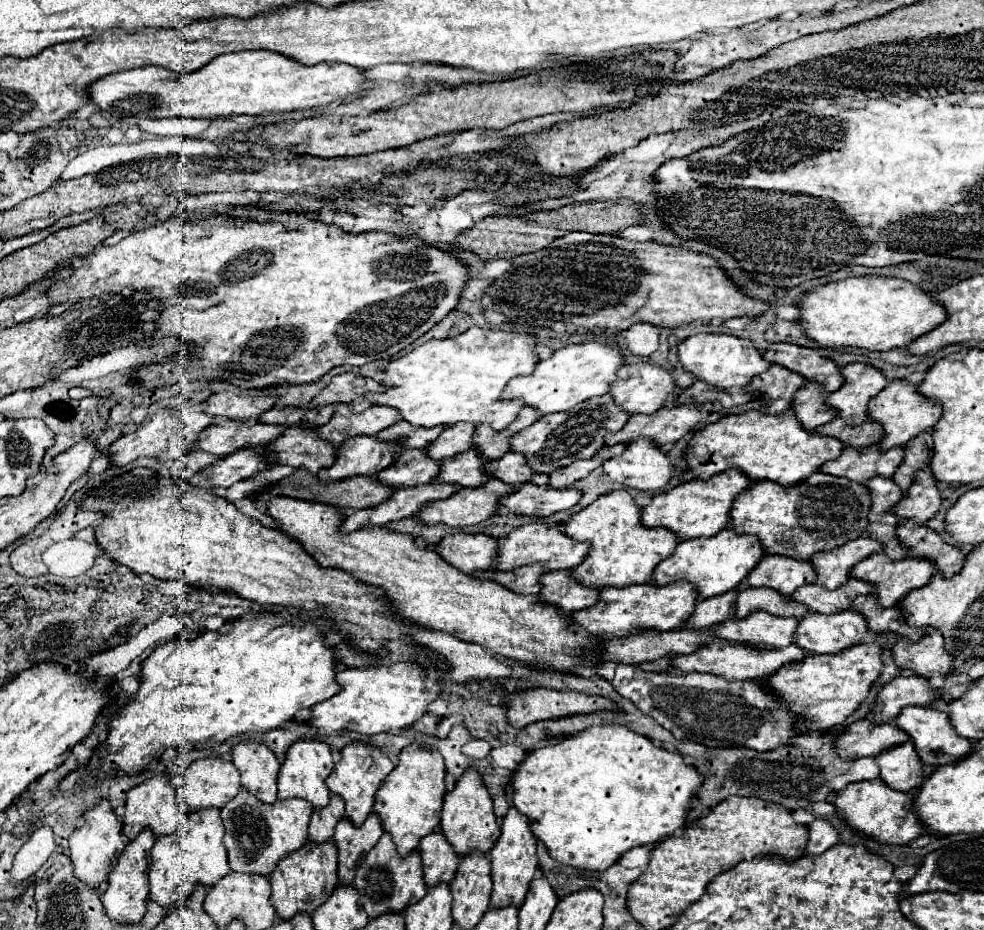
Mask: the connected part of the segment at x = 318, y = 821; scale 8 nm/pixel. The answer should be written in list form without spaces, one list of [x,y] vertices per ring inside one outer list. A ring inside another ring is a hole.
[[[331,797],[329,805],[315,811],[309,823],[309,841],[311,843],[327,843],[333,837],[333,829],[339,819],[345,817],[345,803],[341,797]]]

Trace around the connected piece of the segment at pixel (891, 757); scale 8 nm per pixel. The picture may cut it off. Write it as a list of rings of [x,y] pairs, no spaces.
[[[911,741],[887,749],[875,757],[879,767],[879,777],[891,789],[897,791],[913,791],[923,783],[923,763],[915,753]]]

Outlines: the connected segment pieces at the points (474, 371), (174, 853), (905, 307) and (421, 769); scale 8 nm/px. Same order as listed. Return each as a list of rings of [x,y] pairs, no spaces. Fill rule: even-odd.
[[[471,327],[459,337],[443,339],[443,341],[427,341],[407,355],[393,359],[387,363],[385,379],[381,385],[385,385],[385,393],[365,393],[365,399],[371,405],[385,405],[399,411],[401,419],[415,425],[415,427],[437,427],[437,425],[455,425],[459,421],[481,425],[487,423],[493,431],[505,429],[521,411],[521,401],[501,401],[499,395],[503,387],[517,375],[529,375],[535,369],[537,357],[533,353],[533,347],[537,345],[537,339],[533,335],[515,333],[515,331],[493,331],[493,329],[479,329]]]
[[[203,809],[189,813],[187,825],[167,837],[157,837],[151,849],[151,871],[149,871],[149,899],[165,909],[181,905],[197,885],[213,887],[223,875],[229,873],[227,851],[223,847],[223,821],[219,809]]]
[[[851,277],[843,281],[825,283],[821,287],[815,287],[805,293],[803,301],[797,303],[799,307],[799,323],[809,339],[817,343],[817,347],[823,349],[867,349],[867,351],[889,351],[899,349],[915,341],[915,337],[929,333],[935,329],[935,325],[941,325],[947,319],[945,309],[935,303],[931,297],[927,297],[921,289],[911,285],[909,281],[895,279],[895,277]]]
[[[417,743],[405,747],[399,753],[397,767],[385,779],[387,783],[377,791],[373,813],[381,819],[383,831],[387,831],[401,857],[407,857],[419,847],[419,841],[433,833],[441,821],[441,805],[445,795],[445,763],[439,751],[425,749]]]

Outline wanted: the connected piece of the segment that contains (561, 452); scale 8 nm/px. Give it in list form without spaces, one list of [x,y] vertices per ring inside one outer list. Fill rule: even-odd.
[[[611,395],[593,397],[591,401],[579,403],[575,409],[567,413],[551,413],[537,419],[531,427],[515,433],[511,437],[511,449],[519,451],[527,457],[527,465],[537,473],[551,473],[557,467],[567,467],[573,459],[591,459],[595,451],[603,447],[605,433],[615,433],[627,423],[629,415],[623,413],[613,401]]]

